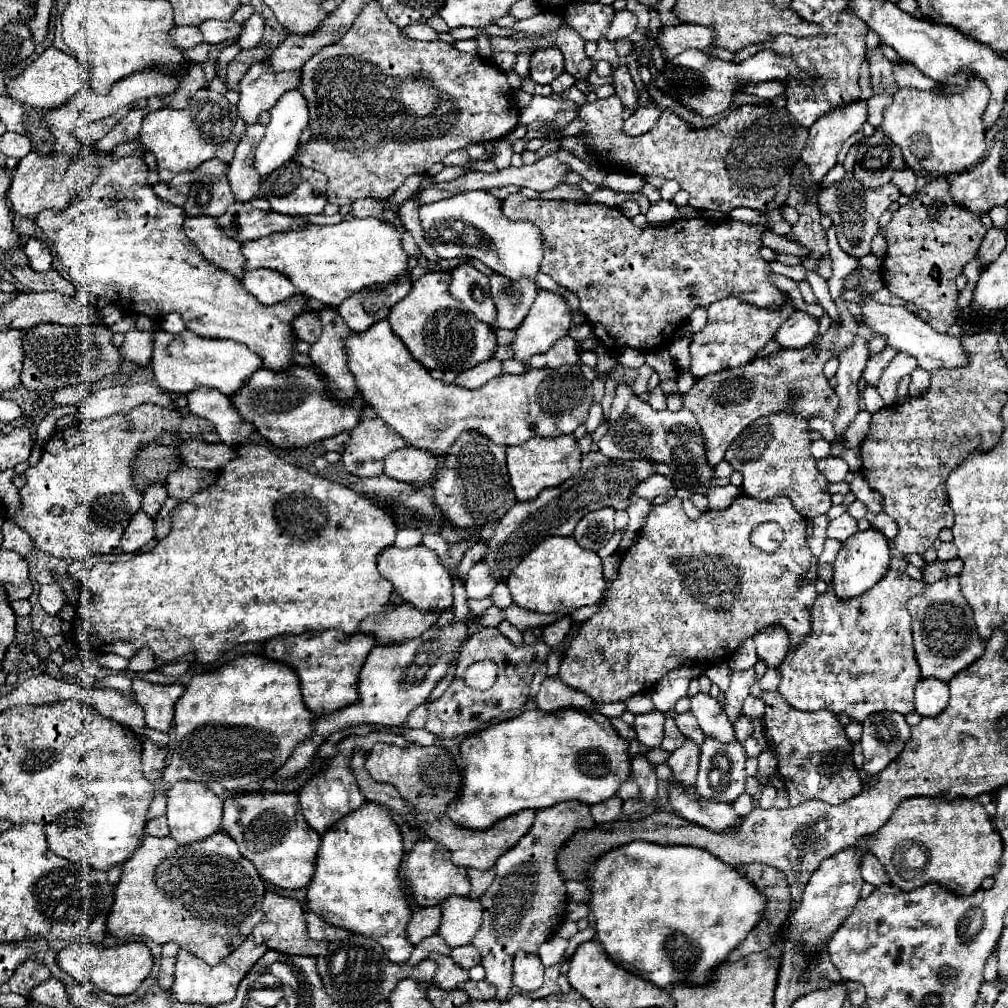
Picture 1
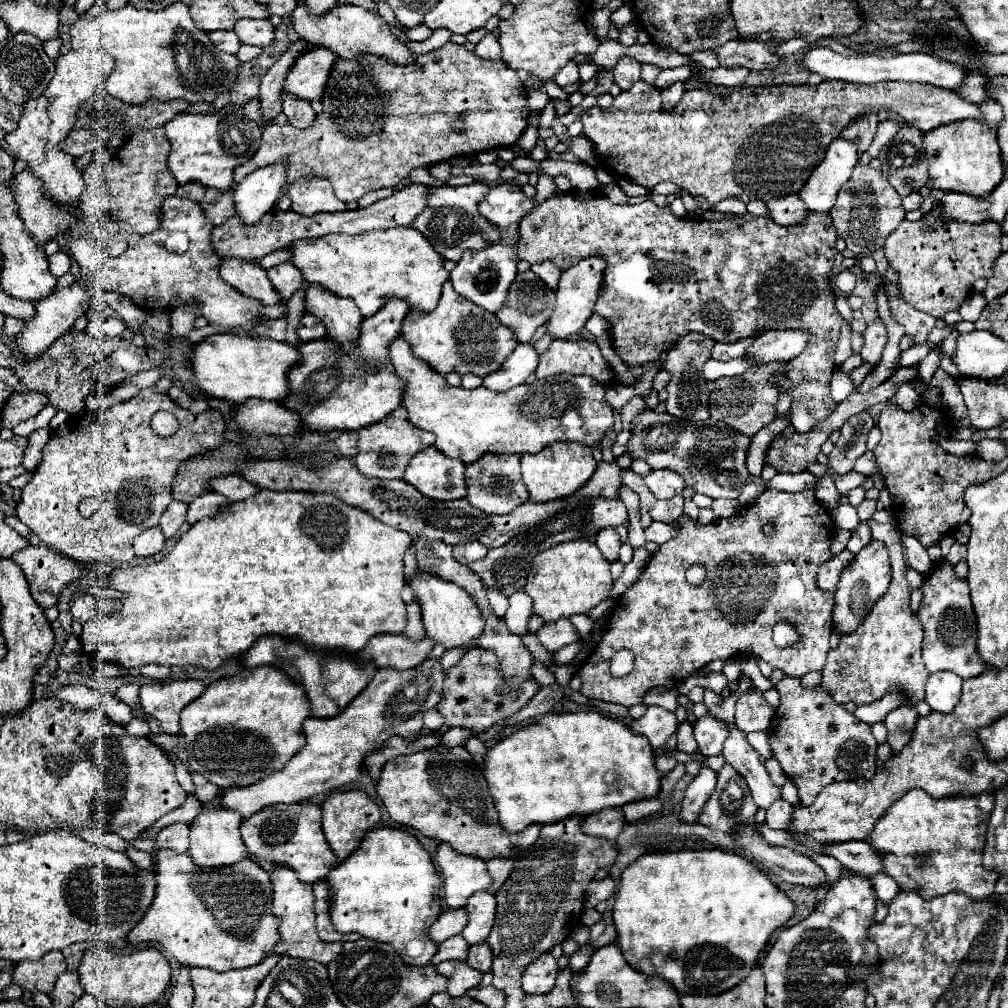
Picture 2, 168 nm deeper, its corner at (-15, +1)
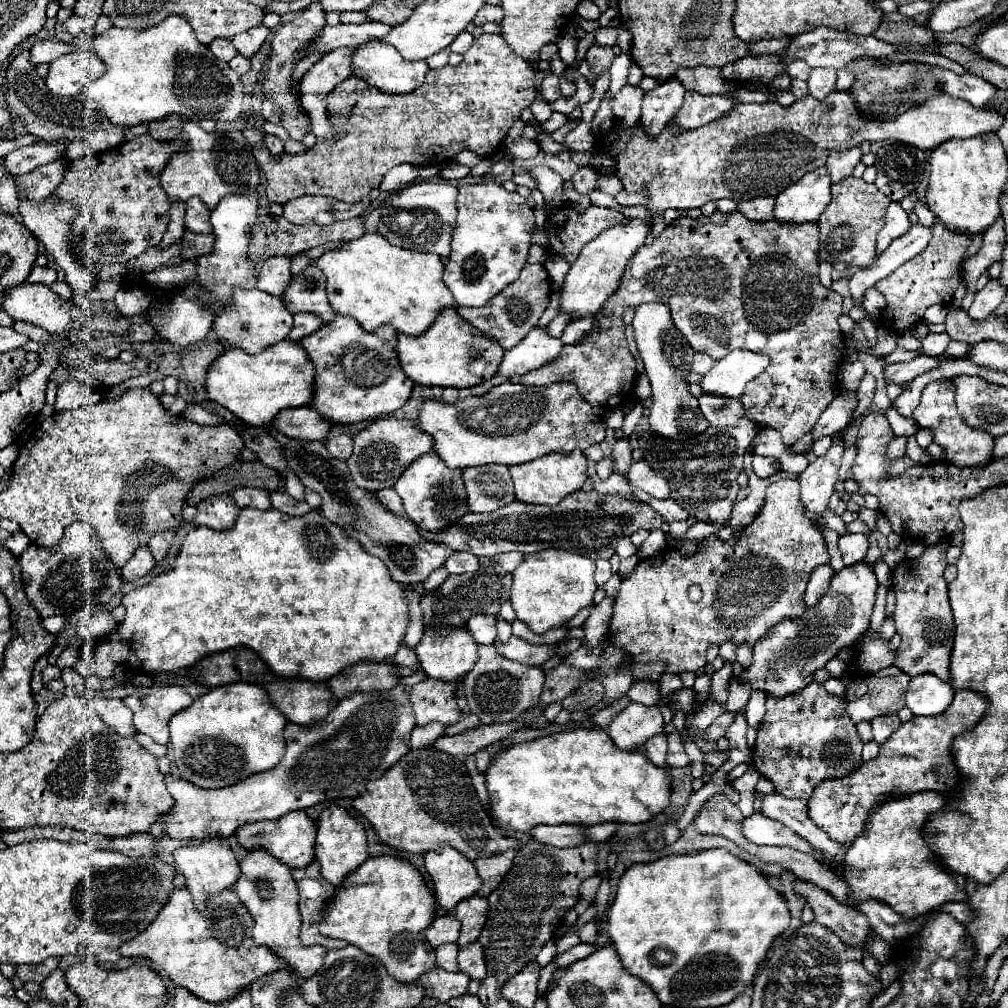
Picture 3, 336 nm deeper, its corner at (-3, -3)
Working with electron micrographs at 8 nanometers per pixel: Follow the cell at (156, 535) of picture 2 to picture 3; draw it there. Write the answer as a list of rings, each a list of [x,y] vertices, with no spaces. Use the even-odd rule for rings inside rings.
[[[140,547],[134,557],[122,567],[122,577],[124,581],[136,581],[144,575],[148,575],[154,567],[154,557],[146,547]]]

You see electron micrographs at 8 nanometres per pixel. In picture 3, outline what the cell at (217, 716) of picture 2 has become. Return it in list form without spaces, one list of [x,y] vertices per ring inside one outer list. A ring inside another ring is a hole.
[[[230,683],[222,687],[210,689],[206,695],[198,697],[188,709],[176,713],[170,721],[170,749],[174,755],[174,763],[180,771],[180,777],[204,787],[204,789],[218,789],[218,787],[228,787],[244,781],[246,777],[268,771],[276,767],[286,751],[284,745],[284,717],[276,713],[268,705],[268,695],[252,683]]]

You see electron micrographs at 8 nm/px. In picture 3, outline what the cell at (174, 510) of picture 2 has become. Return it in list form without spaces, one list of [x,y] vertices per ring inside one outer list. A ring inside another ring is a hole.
[[[172,531],[158,533],[158,535],[154,535],[154,537],[150,539],[148,549],[152,551],[156,563],[160,563],[160,561],[168,555],[168,549],[170,549],[170,545],[172,545],[172,539],[174,539],[174,533],[172,533]]]

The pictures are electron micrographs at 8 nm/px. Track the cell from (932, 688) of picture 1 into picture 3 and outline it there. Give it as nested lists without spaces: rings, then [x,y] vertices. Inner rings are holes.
[[[928,673],[910,679],[906,689],[906,707],[914,715],[942,715],[954,699],[954,691],[948,683]]]

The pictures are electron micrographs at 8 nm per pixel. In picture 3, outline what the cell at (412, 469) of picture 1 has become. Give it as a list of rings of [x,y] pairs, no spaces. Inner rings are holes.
[[[434,451],[412,461],[412,465],[396,481],[394,489],[404,503],[406,515],[416,523],[418,529],[424,529],[430,533],[444,533],[456,521],[460,521],[460,517],[470,513],[468,503],[466,503],[466,489],[464,489],[464,481],[462,481],[462,471],[448,469],[444,465],[444,461],[440,457],[436,457]]]

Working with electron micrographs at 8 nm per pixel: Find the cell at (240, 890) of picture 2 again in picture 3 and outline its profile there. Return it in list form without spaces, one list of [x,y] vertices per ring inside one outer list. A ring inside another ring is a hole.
[[[176,887],[172,901],[164,907],[156,921],[138,937],[124,943],[120,953],[126,957],[146,957],[156,963],[168,977],[208,1003],[224,1003],[254,985],[260,977],[268,977],[280,969],[290,969],[288,961],[280,961],[268,949],[252,941],[252,919],[240,905],[234,889],[220,893],[204,913],[196,913],[186,899],[186,889]]]

